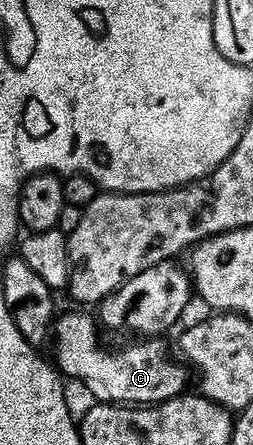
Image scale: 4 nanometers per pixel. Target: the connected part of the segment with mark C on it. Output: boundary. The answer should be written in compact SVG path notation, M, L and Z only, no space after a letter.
M75 310L79 311L67 311L64 315L62 312L54 320L54 362L68 380L80 379L87 386L92 400L115 405L150 405L184 394L186 387L183 386L187 383L188 368L182 362L179 364L177 360L171 359L162 338L147 337L142 341L135 341L139 343L114 355L99 344L99 331L95 328L94 321L83 312L86 310Z

